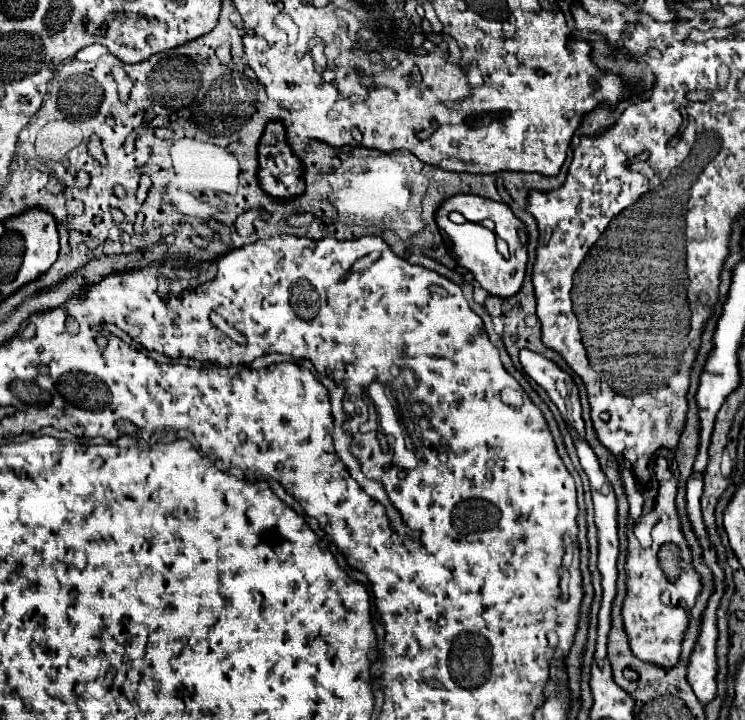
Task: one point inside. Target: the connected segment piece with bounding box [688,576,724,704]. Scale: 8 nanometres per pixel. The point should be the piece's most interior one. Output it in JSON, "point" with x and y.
{"point":[702,667]}

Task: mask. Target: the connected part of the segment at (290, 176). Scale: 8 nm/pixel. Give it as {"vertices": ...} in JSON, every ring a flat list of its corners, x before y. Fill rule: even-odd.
{"vertices":[[270,122,258,146,258,184,280,200,296,198,304,192,302,162,292,154,280,122]]}

